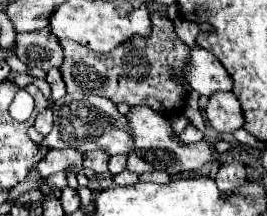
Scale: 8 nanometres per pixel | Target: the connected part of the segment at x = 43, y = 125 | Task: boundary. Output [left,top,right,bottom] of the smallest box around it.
[35,108,53,136]

